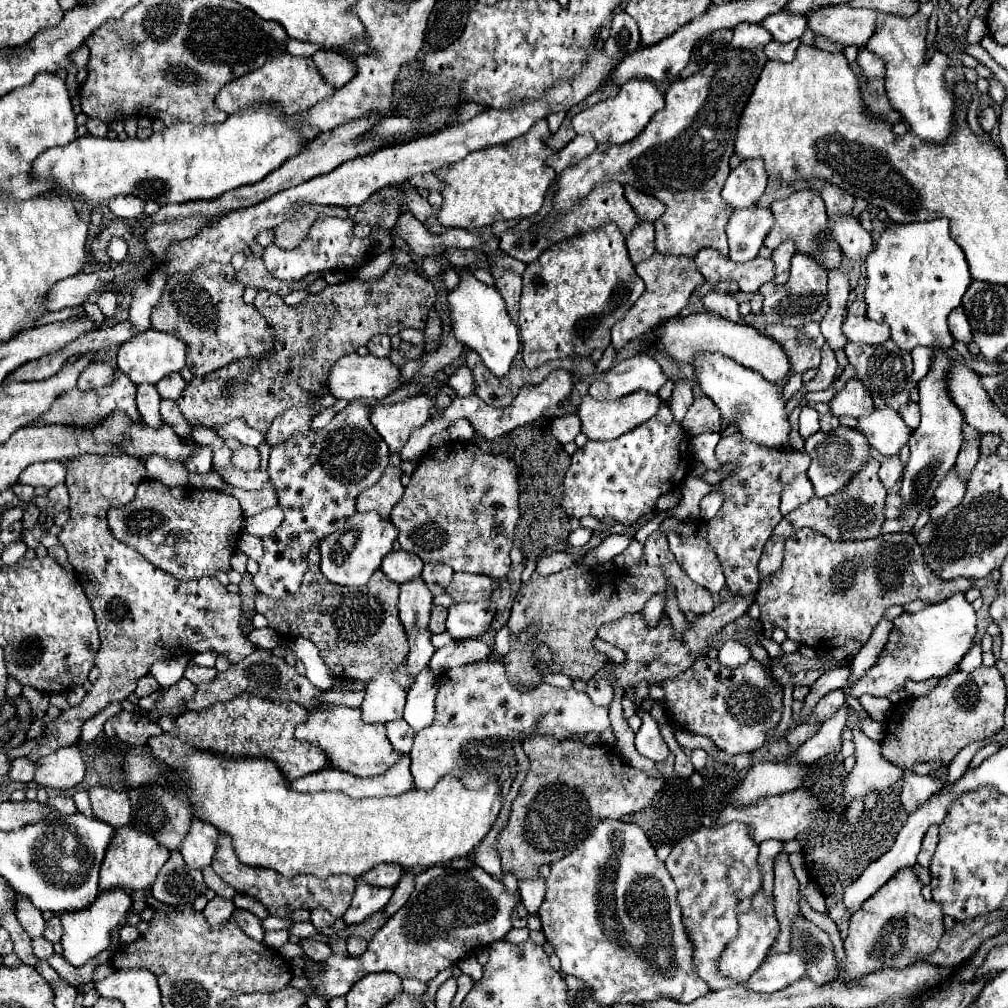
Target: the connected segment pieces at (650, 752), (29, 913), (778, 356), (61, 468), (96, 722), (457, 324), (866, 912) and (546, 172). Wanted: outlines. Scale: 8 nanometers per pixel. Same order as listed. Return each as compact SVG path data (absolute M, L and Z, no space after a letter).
M639 711L639 715L643 719L643 725L635 737L635 747L637 747L639 755L653 759L655 763L665 761L669 755L669 749L667 749L667 743L663 741L663 737L659 733L657 721L647 711Z
M21 897L21 899L17 901L15 911L17 911L17 919L19 919L21 927L29 933L29 937L31 937L31 939L35 939L35 937L41 937L41 935L43 935L45 919L43 919L41 911L39 911L39 909L35 909L27 897Z
M707 311L663 321L663 325L653 329L653 335L657 337L655 345L663 349L673 361L679 361L679 363L693 363L697 353L721 353L733 359L735 363L761 373L771 383L783 379L791 371L791 361L783 345L777 345L775 339L759 333L749 323L733 323Z
M45 461L45 463L35 463L29 465L21 477L21 483L25 485L45 485L45 487L55 487L65 481L65 465L61 461Z
M111 703L111 705L107 705L107 709L103 709L99 715L91 717L91 721L85 721L85 723L83 723L83 729L81 729L81 735L79 735L81 743L93 743L93 741L99 737L99 733L103 733L103 723L105 723L109 717L117 715L119 711L121 711L121 705L119 705L119 703Z
M465 269L459 275L459 285L449 293L449 307L451 307L451 327L457 341L461 341L465 347L475 349L481 355L483 363L491 369L491 373L503 377L519 351L519 335L513 329L513 321L505 309L499 291L495 287L481 283L473 275L473 271Z
M911 867L891 877L873 897L863 903L859 913L849 919L849 933L843 941L845 961L843 977L857 981L859 977L879 969L903 969L915 963L915 957L933 953L943 937L943 911L939 903L927 903L921 895L921 883Z
M541 119L523 137L517 137L517 141L473 151L465 159L437 169L435 175L445 183L441 189L445 201L437 213L439 223L473 231L495 221L537 213L545 201L545 193L557 177L545 163L547 157L555 153L547 147L549 137L551 131L547 119Z

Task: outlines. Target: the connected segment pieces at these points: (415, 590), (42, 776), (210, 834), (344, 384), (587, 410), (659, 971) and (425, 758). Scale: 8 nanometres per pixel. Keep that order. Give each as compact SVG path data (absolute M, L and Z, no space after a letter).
M421 577L403 583L399 597L399 619L403 623L403 629L405 631L409 631L411 627L425 629L429 625L431 605L433 605L433 595L429 593Z
M77 745L63 747L37 761L35 783L49 789L71 789L85 775L85 763Z
M193 817L189 833L179 845L179 853L183 855L187 865L191 865L193 869L203 869L213 861L217 837L219 837L219 831L211 823L199 817Z
M345 355L341 357L331 373L329 373L329 391L337 399L353 401L353 399L385 399L389 393L397 391L403 383L401 369L389 357L375 357L375 355Z
M631 393L631 395L625 395L625 397L619 397L615 401L597 401L593 399L591 395L583 397L581 399L581 405L577 409L577 415L581 417L581 423L583 423L583 433L589 437L589 439L597 439L597 441L609 441L609 439L617 439L621 437L623 433L635 429L637 425L649 421L661 407L661 399L655 395L655 393Z
M603 819L577 849L563 855L559 861L553 861L549 867L551 875L545 879L545 901L539 909L545 939L555 949L563 973L581 979L593 991L599 1005L639 1005L659 997L691 1003L709 991L691 963L693 945L681 923L681 909L675 901L675 883L639 825Z
M485 657L481 661L445 669L439 675L439 691L435 699L435 719L429 727L415 733L415 743L409 753L411 757L411 775L415 781L415 789L429 791L437 785L437 781L445 775L459 777L469 789L481 789L491 777L499 777L505 767L513 767L517 763L515 743L517 735L551 735L553 739L567 741L585 733L603 733L611 729L607 719L607 707L597 707L591 703L587 693L575 689L559 689L547 683L541 683L529 693L519 693L511 687L509 677L505 673L505 665L501 659Z

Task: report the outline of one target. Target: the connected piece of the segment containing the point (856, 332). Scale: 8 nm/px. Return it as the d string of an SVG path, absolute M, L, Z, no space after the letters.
M855 299L847 309L847 319L843 323L843 333L849 341L879 345L889 339L889 329L883 323L871 321L865 313L865 301Z

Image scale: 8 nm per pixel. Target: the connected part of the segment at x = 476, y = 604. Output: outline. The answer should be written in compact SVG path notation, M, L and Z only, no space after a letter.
M489 599L471 601L471 603L455 603L449 607L447 615L447 633L453 639L469 639L483 635L495 617L495 609Z

